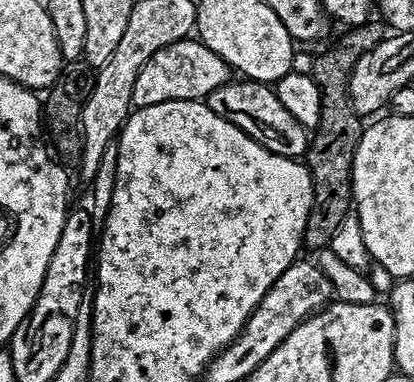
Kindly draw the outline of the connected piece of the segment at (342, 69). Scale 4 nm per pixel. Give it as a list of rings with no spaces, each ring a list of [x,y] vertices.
[[[369,19],[363,25],[352,25],[343,31],[343,34],[323,54],[319,53],[315,58],[311,76],[319,85],[321,119],[319,128],[314,130],[310,138],[305,154],[305,164],[311,173],[313,203],[303,232],[302,248],[304,250],[326,250],[338,228],[341,227],[341,223],[344,223],[347,213],[352,212],[351,172],[357,143],[363,134],[365,121],[351,105],[347,84],[357,59],[361,59],[365,51],[381,43],[384,36],[384,22],[379,19]]]

